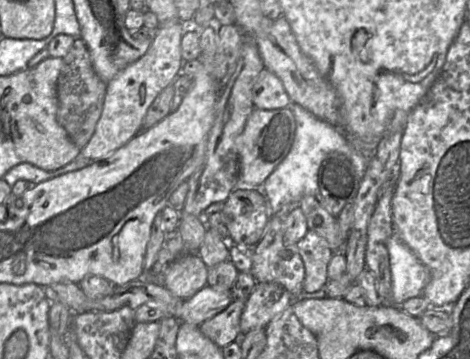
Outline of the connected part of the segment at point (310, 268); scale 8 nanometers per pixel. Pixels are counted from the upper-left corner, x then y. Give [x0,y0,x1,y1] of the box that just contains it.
[296,229,334,293]

